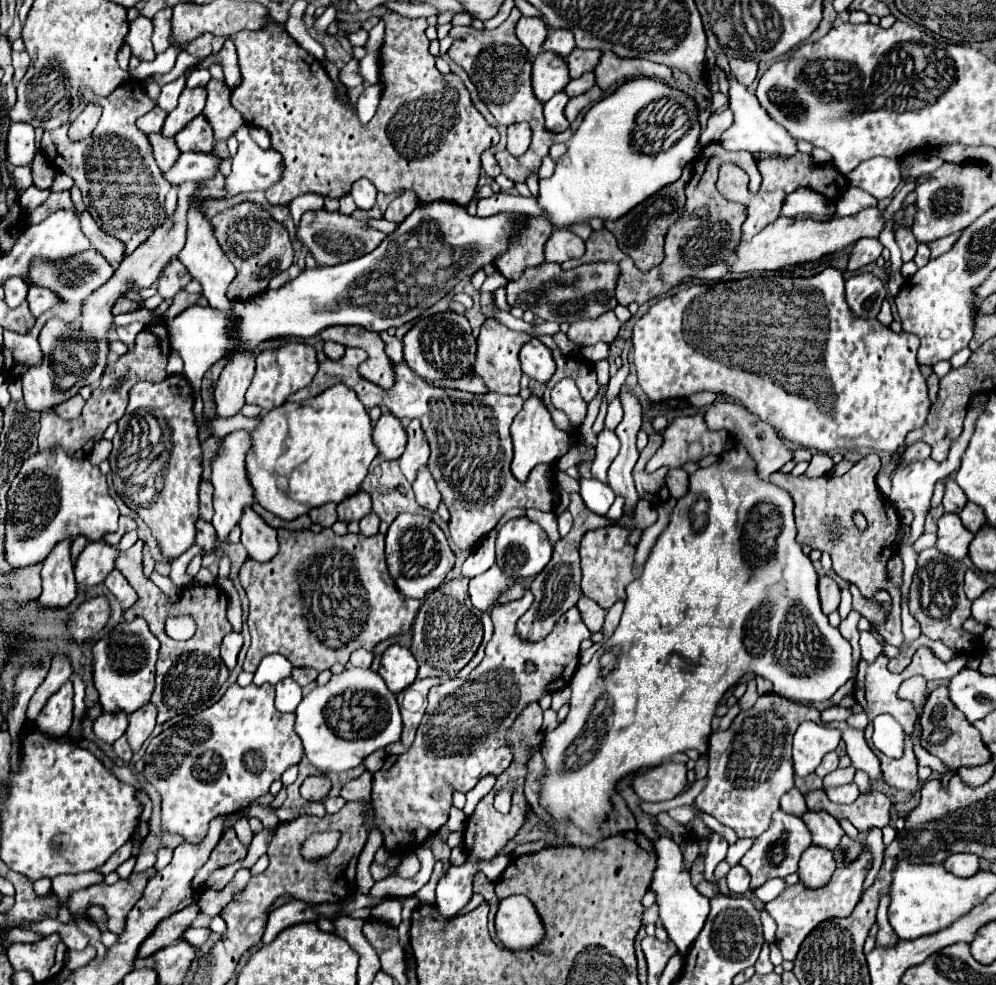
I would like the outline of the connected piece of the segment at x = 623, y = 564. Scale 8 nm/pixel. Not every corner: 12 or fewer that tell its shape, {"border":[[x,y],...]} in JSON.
{"border":[[621,525],[581,539],[581,589],[603,609],[635,579]]}

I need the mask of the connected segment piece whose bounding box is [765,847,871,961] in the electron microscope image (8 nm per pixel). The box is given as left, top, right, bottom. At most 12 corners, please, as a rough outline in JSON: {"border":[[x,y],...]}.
{"border":[[871,853],[825,887],[787,887],[765,909],[783,959],[817,923],[847,917],[863,895]]}

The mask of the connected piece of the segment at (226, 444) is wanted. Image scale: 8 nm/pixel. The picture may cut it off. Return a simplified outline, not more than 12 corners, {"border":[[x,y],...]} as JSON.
{"border":[[233,431],[211,461],[219,539],[255,503],[245,457],[251,433]]}

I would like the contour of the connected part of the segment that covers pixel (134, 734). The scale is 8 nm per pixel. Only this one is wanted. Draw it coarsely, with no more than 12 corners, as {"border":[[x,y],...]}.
{"border":[[147,703],[129,715],[125,735],[135,753],[155,727],[157,709]]}

